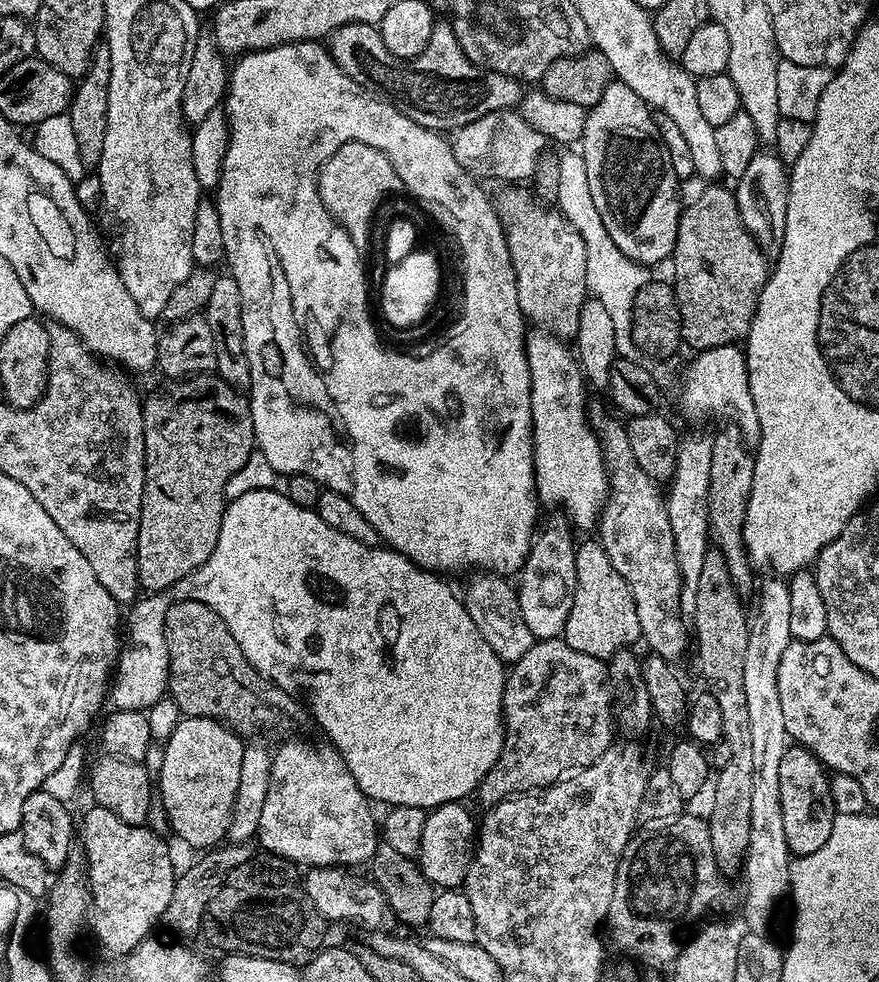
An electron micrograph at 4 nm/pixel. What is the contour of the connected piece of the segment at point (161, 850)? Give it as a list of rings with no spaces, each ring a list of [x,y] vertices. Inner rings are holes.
[[[92,806],[85,814],[84,821],[78,824],[78,844],[84,850],[88,863],[88,885],[92,888],[90,932],[100,939],[106,951],[113,952],[119,958],[126,957],[153,935],[152,927],[161,923],[163,912],[174,894],[178,869],[172,865],[167,846],[155,835],[159,836],[151,827],[122,822],[118,814],[110,814],[110,810],[99,806]]]

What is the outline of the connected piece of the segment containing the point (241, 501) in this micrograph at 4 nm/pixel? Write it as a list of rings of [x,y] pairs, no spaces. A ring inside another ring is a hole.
[[[259,488],[253,492],[247,492],[241,496],[229,499],[224,509],[224,517],[222,518],[222,530],[218,530],[218,546],[214,546],[214,554],[210,554],[210,558],[205,564],[192,573],[187,581],[187,595],[193,600],[200,600],[206,606],[210,606],[210,610],[214,610],[214,614],[218,614],[218,618],[222,618],[222,622],[226,622],[228,632],[234,634],[234,642],[238,642],[238,646],[242,646],[242,654],[246,654],[246,658],[254,665],[268,680],[273,680],[278,687],[286,690],[291,696],[299,698],[312,711],[312,716],[316,719],[316,724],[325,732],[327,743],[339,752],[340,757],[346,762],[346,766],[350,770],[350,774],[354,778],[354,782],[358,782],[358,786],[362,789],[369,801],[375,802],[377,805],[395,806],[398,808],[423,808],[431,810],[442,806],[443,804],[454,804],[457,802],[467,801],[467,796],[479,789],[482,778],[486,778],[486,774],[498,762],[500,751],[504,745],[504,729],[502,727],[502,713],[504,711],[504,681],[506,679],[506,665],[504,661],[498,658],[498,654],[494,654],[494,650],[490,650],[486,638],[482,638],[482,634],[478,634],[478,626],[474,626],[474,622],[470,618],[470,614],[464,608],[464,601],[459,595],[452,593],[452,588],[447,584],[447,579],[441,578],[435,572],[429,572],[427,568],[420,568],[414,561],[408,560],[401,552],[395,552],[394,549],[387,546],[373,546],[371,544],[363,544],[354,538],[350,538],[346,534],[342,534],[338,530],[334,530],[334,526],[326,526],[326,522],[322,522],[322,518],[311,508],[303,508],[295,505],[291,498],[283,491],[273,490],[271,488]]]

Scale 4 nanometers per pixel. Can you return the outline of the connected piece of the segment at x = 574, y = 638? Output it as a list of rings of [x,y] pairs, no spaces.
[[[595,539],[575,545],[577,584],[573,596],[573,608],[566,620],[564,639],[574,650],[590,654],[605,662],[618,652],[631,649],[635,640],[641,639],[640,623],[630,594],[630,586],[610,562],[604,547]]]

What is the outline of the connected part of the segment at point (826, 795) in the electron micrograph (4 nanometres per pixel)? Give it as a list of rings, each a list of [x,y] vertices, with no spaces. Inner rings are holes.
[[[788,746],[779,763],[778,779],[789,853],[805,856],[826,846],[826,838],[830,838],[830,830],[838,813],[832,801],[832,781],[820,759],[809,748]]]

